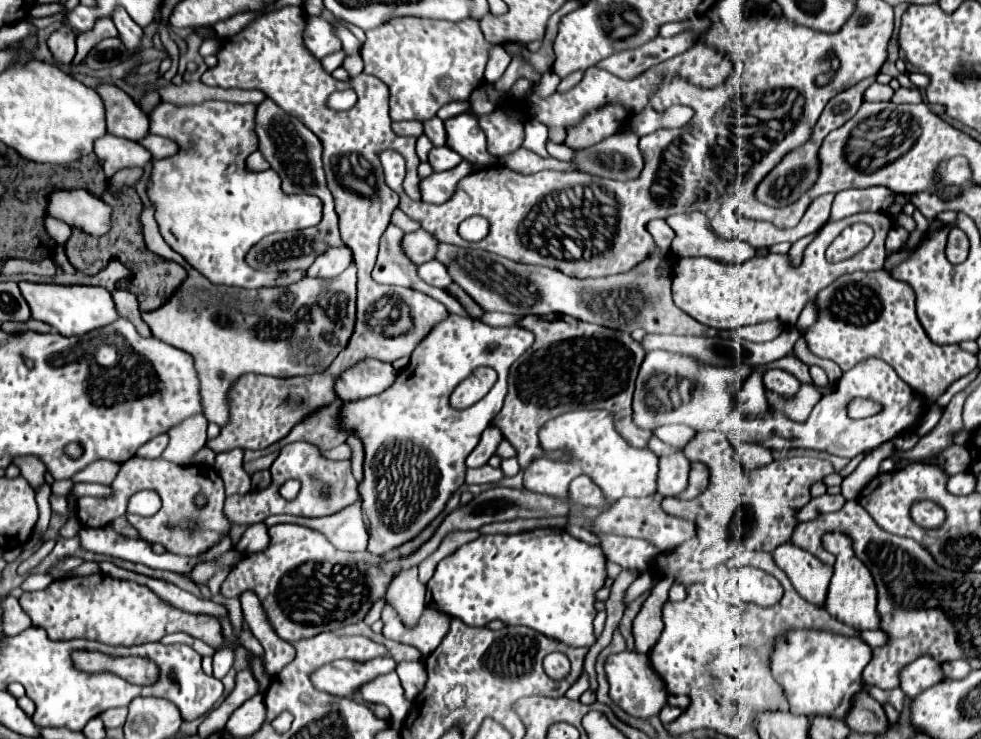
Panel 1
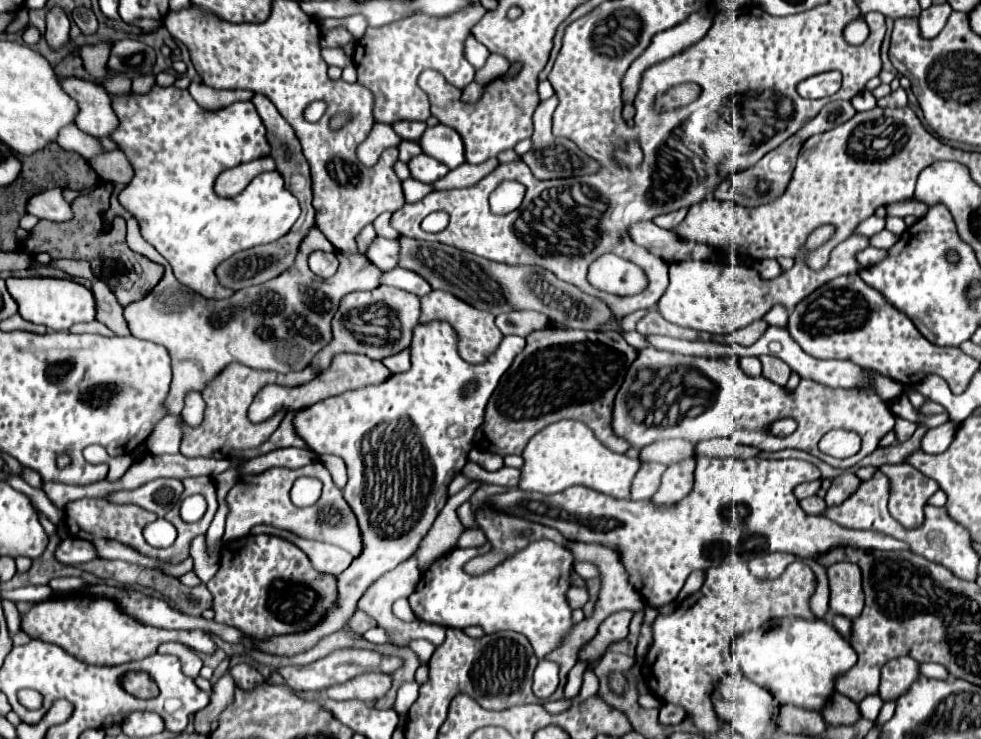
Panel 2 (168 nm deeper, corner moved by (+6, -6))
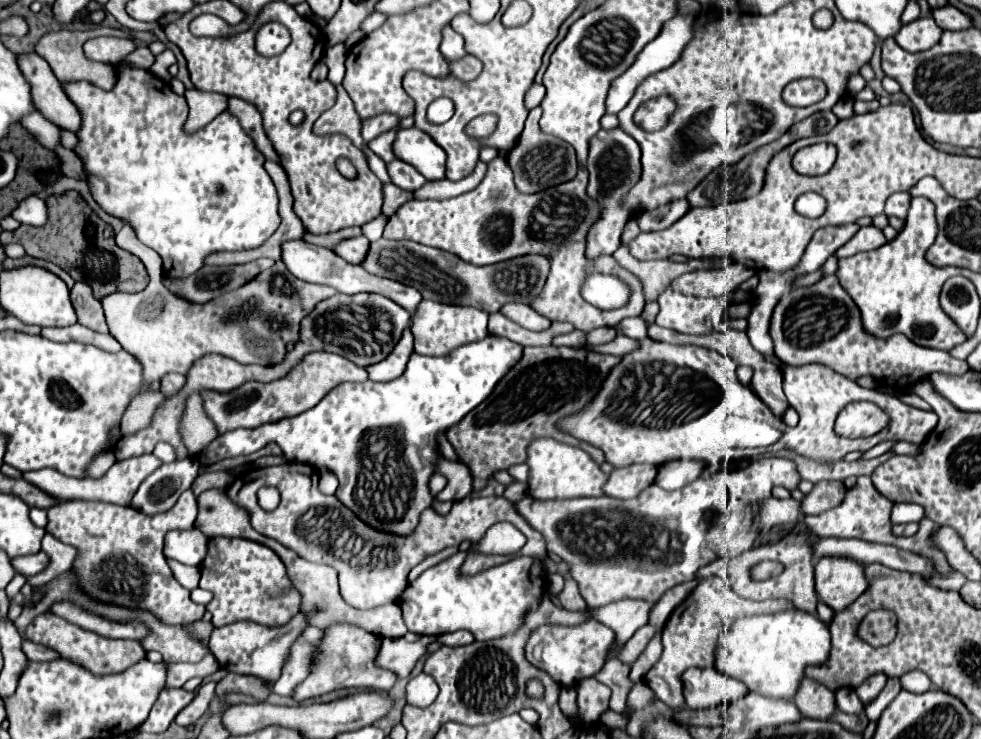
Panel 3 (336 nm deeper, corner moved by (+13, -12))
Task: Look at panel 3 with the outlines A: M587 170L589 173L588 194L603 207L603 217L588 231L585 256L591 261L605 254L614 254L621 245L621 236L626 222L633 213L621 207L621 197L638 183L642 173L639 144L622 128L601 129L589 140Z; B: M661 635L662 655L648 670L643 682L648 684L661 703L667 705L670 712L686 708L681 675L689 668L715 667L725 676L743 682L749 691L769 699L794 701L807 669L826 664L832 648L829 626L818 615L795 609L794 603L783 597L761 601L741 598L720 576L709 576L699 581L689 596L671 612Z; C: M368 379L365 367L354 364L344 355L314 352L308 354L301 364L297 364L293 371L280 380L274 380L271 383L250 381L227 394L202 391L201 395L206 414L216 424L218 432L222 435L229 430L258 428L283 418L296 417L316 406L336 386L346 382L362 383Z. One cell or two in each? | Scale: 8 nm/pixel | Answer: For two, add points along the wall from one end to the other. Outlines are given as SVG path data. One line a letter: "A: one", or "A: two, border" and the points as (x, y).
A: one
B: two, border (794, 609), (749, 615), (735, 620), (718, 638), (714, 655), (715, 666)
C: one

